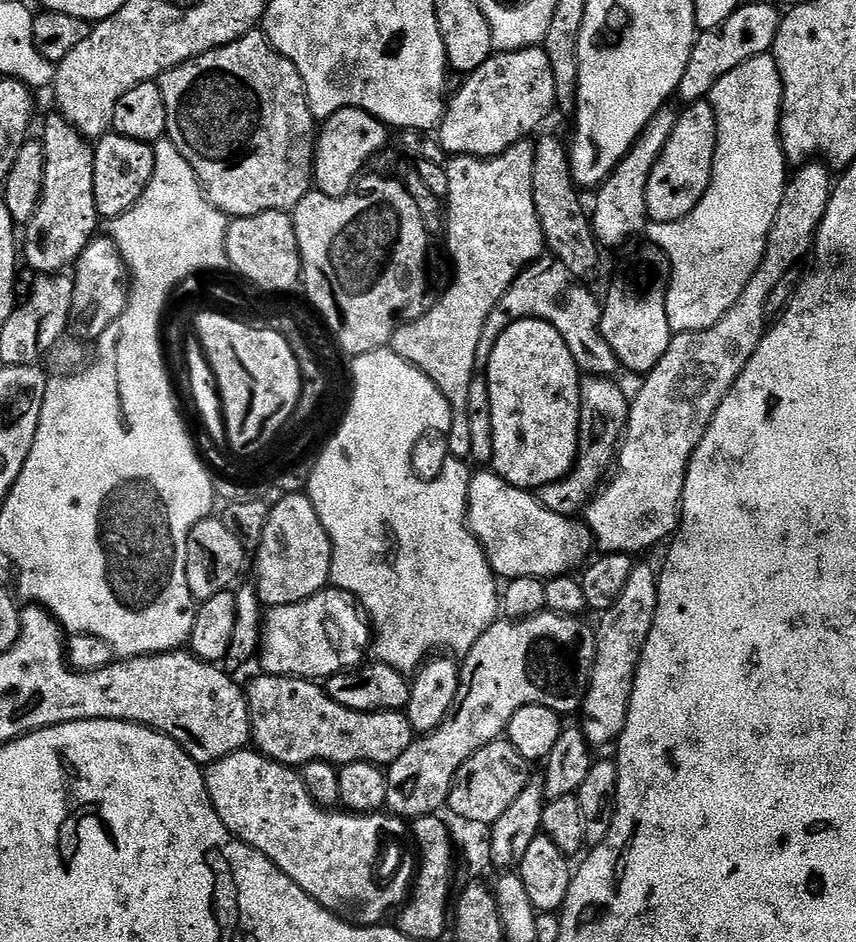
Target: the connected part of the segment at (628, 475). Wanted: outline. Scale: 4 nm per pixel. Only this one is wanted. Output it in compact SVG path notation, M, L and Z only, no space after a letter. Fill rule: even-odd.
M809 162L799 165L791 173L788 185L784 188L782 206L778 206L778 214L768 235L768 245L762 262L754 278L746 282L746 290L738 294L738 303L730 306L730 310L726 310L726 314L722 314L722 318L712 328L675 333L670 342L670 350L666 350L662 362L658 362L658 366L654 366L654 370L643 377L644 389L630 400L628 428L624 431L624 439L618 449L614 471L582 513L583 523L592 532L595 547L601 553L637 554L636 552L644 552L655 544L663 545L675 536L680 527L680 503L684 497L684 479L690 458L702 442L718 406L724 401L734 382L738 382L742 370L746 370L746 362L750 362L754 350L758 350L762 342L769 323L766 302L770 298L770 290L774 290L774 286L782 282L782 277L797 267L796 263L807 252L809 255L813 251L816 234L820 231L820 223L826 214L833 187L834 176L827 164Z

